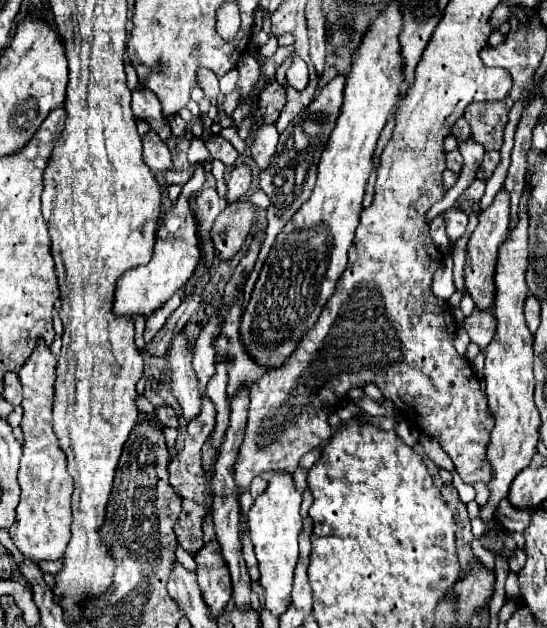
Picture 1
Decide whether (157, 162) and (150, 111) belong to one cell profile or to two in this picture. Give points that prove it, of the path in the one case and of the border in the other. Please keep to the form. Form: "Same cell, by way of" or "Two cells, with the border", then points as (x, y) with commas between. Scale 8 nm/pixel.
Two cells, with the border (151, 129), (154, 130), (154, 132), (156, 132), (156, 134), (158, 134), (158, 136), (166, 143)

